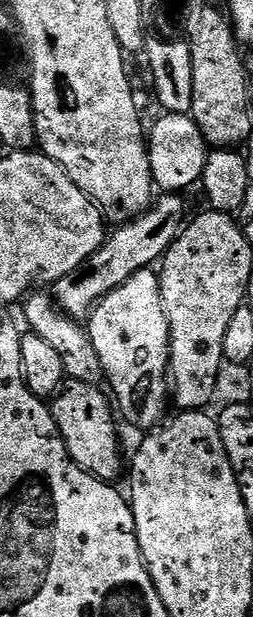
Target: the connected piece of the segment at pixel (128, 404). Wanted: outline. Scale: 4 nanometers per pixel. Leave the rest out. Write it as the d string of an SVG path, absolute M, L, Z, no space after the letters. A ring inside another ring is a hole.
M151 269L133 273L125 285L113 289L95 306L86 328L97 357L101 357L105 381L111 385L110 394L118 414L123 414L135 427L158 428L164 422L167 403L169 407L171 370L171 326L158 274Z

